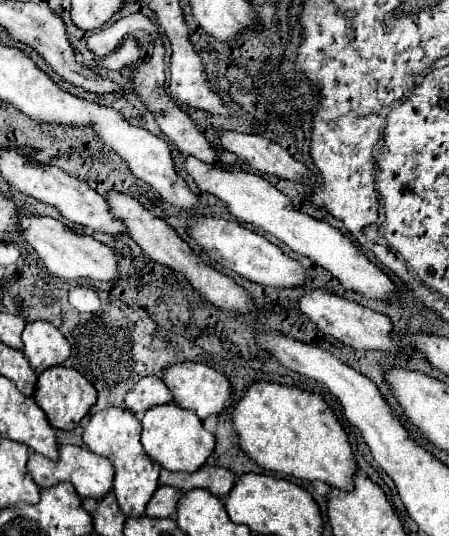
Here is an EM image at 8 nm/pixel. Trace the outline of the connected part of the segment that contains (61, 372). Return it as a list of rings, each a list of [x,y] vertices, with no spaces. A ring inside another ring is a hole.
[[[63,365],[47,369],[39,375],[37,381],[37,391],[35,391],[35,403],[45,411],[49,423],[55,429],[65,429],[65,431],[73,431],[77,427],[77,423],[89,413],[89,409],[97,403],[97,391],[95,387],[83,377],[79,375],[79,371],[75,369],[67,369]]]

